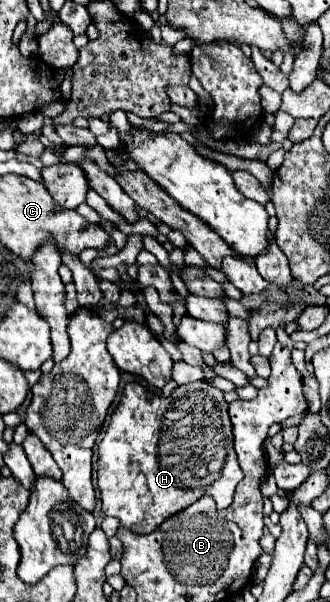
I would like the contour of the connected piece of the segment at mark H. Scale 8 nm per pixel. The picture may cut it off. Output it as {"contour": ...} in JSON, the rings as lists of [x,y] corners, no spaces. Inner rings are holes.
{"contour":[[[205,380],[179,386],[171,398],[155,396],[137,382],[127,384],[121,402],[111,416],[107,434],[99,444],[97,466],[103,514],[117,518],[123,528],[137,534],[157,530],[167,518],[191,506],[205,494],[215,498],[217,508],[227,508],[233,502],[237,484],[243,480],[243,470],[239,468],[233,448],[233,428],[227,414],[227,402],[223,400],[223,392],[211,388]]]}

